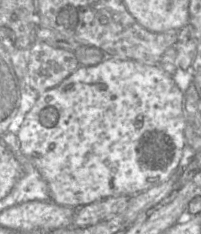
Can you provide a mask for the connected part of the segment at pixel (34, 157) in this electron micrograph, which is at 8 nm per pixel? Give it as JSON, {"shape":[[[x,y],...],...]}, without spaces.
{"shape":[[[106,57],[102,62],[94,66],[80,65],[58,86],[40,94],[36,103],[25,115],[16,135],[22,154],[31,161],[46,181],[49,188],[50,200],[61,206],[79,208],[108,197],[134,196],[178,174],[180,172],[179,163],[185,146],[184,129],[183,93],[176,86],[169,74],[163,71],[158,65],[146,65],[137,61]]]}

